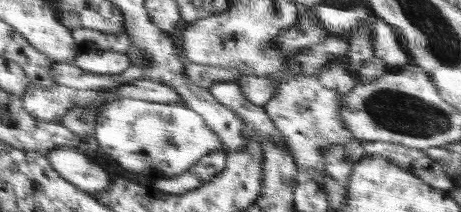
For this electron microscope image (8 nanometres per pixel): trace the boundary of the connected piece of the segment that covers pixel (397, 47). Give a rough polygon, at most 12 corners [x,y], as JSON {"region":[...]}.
{"region":[[372,18],[373,54],[387,64],[409,64],[399,32]]}

